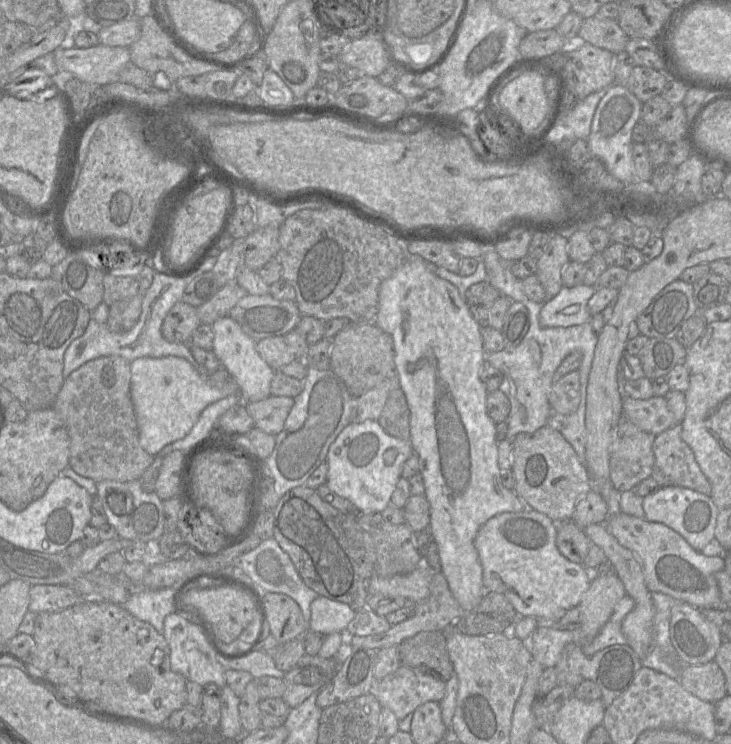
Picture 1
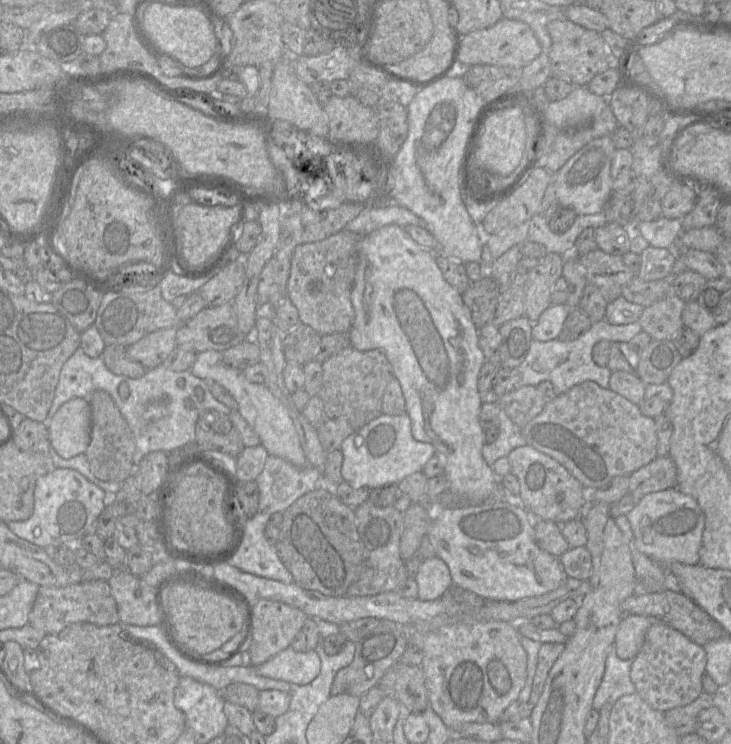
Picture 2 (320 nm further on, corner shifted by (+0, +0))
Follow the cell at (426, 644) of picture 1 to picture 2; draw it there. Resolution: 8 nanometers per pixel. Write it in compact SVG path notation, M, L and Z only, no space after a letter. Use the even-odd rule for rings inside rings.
M395 663L378 681L377 687L398 701L406 713L422 713L428 706L425 675L421 666Z

